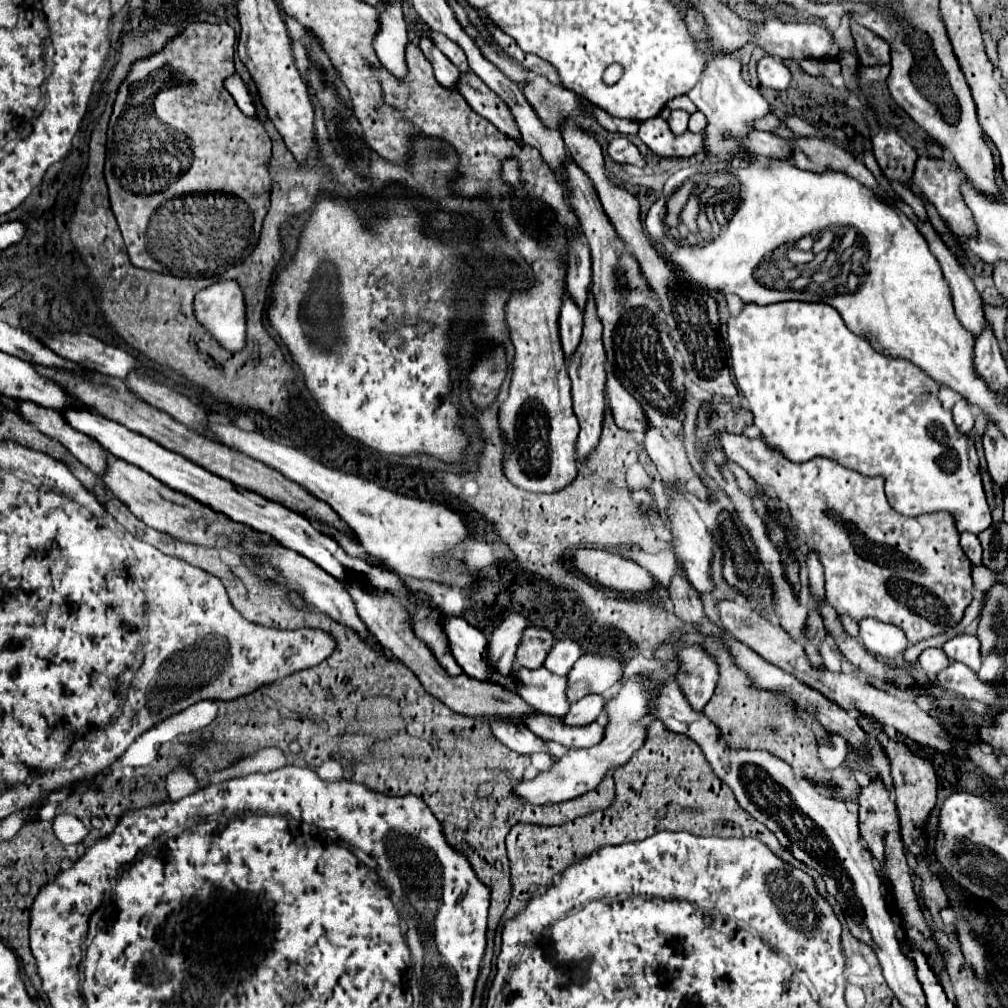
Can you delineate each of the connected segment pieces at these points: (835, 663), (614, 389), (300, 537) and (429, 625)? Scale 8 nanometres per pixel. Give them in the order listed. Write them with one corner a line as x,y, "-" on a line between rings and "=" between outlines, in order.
824,640
820,644
820,656
822,656
822,662
828,670
834,670
834,672
840,672
840,656
834,652
834,648
830,646
828,640
=
608,368
608,380
606,380
606,398
612,408
616,426
626,432
648,432
650,424
646,418
644,408
636,398
620,384
620,380
612,374
612,368
=
66,410
64,418
70,422
72,428
88,434
90,438
98,440
108,452
112,452
116,458
134,464
138,468
142,468
144,472
152,474
154,478
158,478
160,482
164,482
166,486
170,486
172,490
180,490
192,498
196,498
198,502
204,502
206,506
214,508
216,512
226,514
228,518
232,518
234,522
242,522
252,526
258,532
266,532
272,538
276,538
282,546
288,546
290,550
296,550
298,554
304,554
308,560
316,562
320,568
324,568
328,574
332,574
336,580
346,580
346,576
350,572
356,572
358,576
362,576
366,580
368,586
376,588
376,590
390,590
390,592
398,592
404,588
404,582
400,582
400,578
380,566
370,566
368,562
350,558
338,542
334,542
330,536
320,534
320,530
316,526
312,526
312,522
308,522
308,518
300,516
294,510
288,510
286,506
280,506
276,502
268,502
266,498
262,498
260,494
254,494
250,490
244,490
208,470
204,470
202,466
190,462
188,458
170,452
166,448
162,448
160,444
144,438
142,434
136,434
132,430
128,430
126,426
120,426
118,422
112,422
100,414
92,414
88,410
=
438,606
432,612
428,612
428,616
422,618
420,622
414,622
414,632
430,646
430,650
434,652
434,656
438,658
438,662
452,676
462,674
462,670
456,664
456,660
452,658
452,652
448,650
448,636
444,634
442,620
448,618
448,616
464,616
466,612
468,612
468,608
462,608
460,614
450,614
450,612
446,612
444,608

